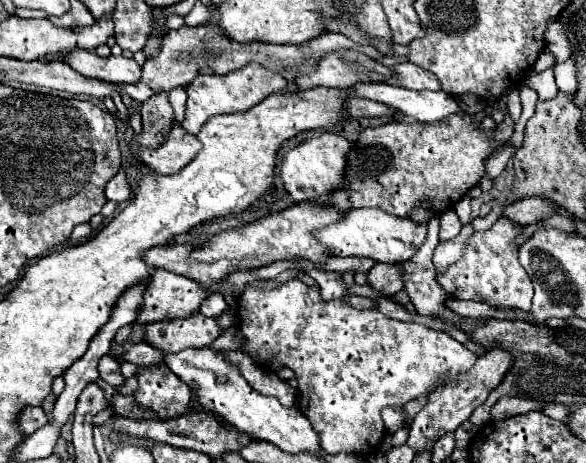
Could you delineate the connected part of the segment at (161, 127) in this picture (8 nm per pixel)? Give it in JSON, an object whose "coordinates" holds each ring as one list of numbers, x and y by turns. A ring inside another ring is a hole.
{"coordinates":[[156,94,142,104,142,134,138,144,144,148,156,148,162,142,164,134,172,128,174,112,168,102,168,94]]}

